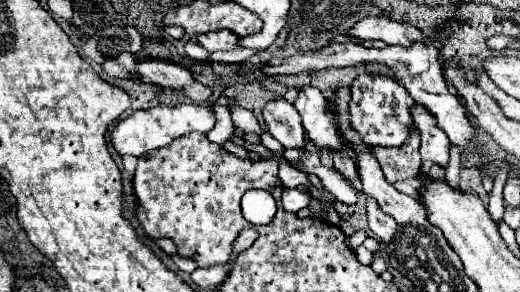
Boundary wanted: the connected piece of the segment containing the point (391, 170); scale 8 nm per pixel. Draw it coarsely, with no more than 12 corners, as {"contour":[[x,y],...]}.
{"contour":[[421,136],[399,148],[375,148],[387,182],[415,178],[421,170]]}

